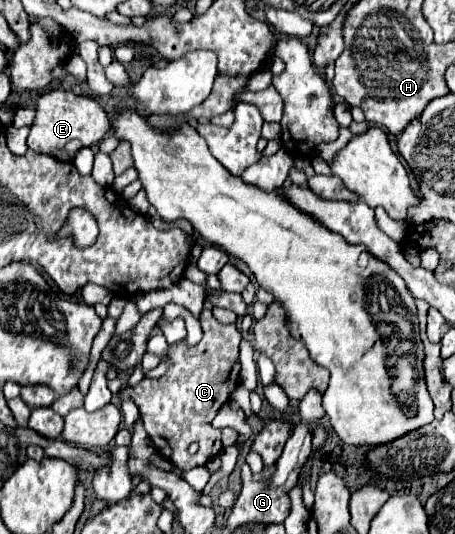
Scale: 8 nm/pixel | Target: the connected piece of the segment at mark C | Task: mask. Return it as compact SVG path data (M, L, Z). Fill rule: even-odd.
M206 308L200 312L200 324L204 334L196 346L188 346L186 340L168 346L166 362L170 362L170 366L160 378L142 380L140 384L126 386L120 392L120 400L130 398L138 406L144 430L148 432L156 452L180 470L204 466L206 460L222 452L220 430L212 428L212 420L218 410L230 400L232 390L238 386L240 374L238 344L242 336L236 324L216 322L216 318L212 318L212 312ZM192 442L200 446L196 456L188 454L188 446Z

